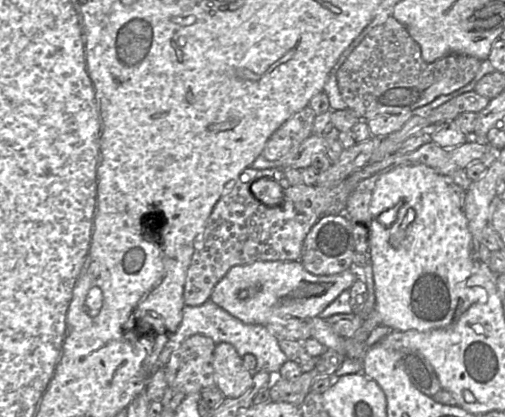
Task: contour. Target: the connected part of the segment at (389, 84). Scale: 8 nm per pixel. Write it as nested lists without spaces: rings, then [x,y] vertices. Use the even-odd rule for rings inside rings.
[[[392,16],[372,29],[352,51],[337,72],[337,85],[347,109],[353,110],[360,120],[370,120],[380,115],[411,112],[431,103],[442,95],[451,94],[469,84],[481,66],[480,60],[471,56],[448,55],[432,63],[426,62],[419,45],[403,24]]]

